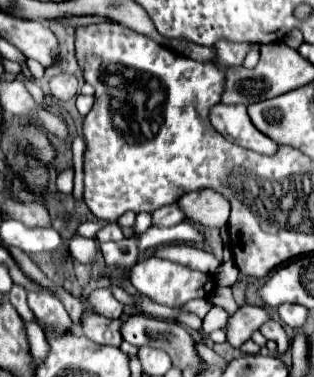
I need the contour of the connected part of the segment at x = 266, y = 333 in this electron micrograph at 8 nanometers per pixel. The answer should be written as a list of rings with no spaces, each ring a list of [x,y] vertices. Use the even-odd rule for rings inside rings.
[[[267,321],[259,331],[261,331],[261,335],[263,335],[265,339],[271,339],[271,341],[277,343],[279,353],[285,353],[285,351],[289,349],[291,343],[289,343],[289,337],[287,337],[285,329],[281,327],[281,323],[277,323],[277,321]]]

